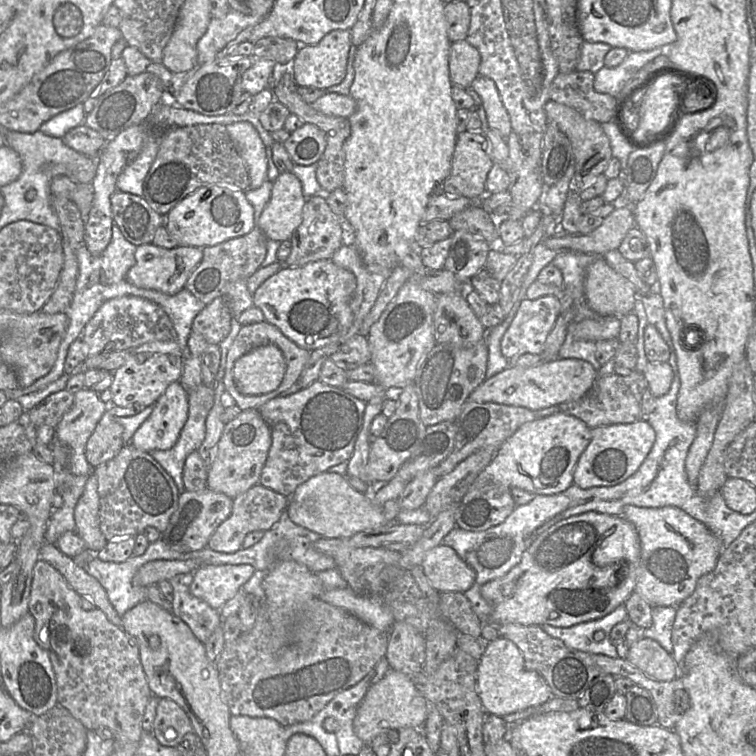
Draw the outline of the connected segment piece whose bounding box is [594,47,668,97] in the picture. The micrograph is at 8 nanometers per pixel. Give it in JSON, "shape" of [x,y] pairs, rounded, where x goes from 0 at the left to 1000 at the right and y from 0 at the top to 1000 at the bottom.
{"shape":[[[870,62],[860,67],[832,69],[820,86],[812,90],[796,89],[787,97],[787,120],[815,128],[839,98],[870,74],[881,71],[882,63]]]}

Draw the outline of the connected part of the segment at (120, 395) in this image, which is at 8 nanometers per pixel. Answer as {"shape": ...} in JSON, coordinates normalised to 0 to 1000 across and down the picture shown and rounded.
{"shape":[[[229,448],[200,451],[172,463],[165,480],[149,492],[146,511],[148,536],[168,538],[185,534],[202,537],[224,508],[237,504],[241,493],[242,464]]]}

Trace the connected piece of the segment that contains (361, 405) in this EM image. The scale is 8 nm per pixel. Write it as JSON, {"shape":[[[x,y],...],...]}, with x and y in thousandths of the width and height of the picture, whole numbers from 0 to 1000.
{"shape":[[[422,503],[380,524],[369,522],[341,540],[358,571],[358,590],[343,639],[381,659],[413,630],[460,611],[480,562],[484,532]]]}

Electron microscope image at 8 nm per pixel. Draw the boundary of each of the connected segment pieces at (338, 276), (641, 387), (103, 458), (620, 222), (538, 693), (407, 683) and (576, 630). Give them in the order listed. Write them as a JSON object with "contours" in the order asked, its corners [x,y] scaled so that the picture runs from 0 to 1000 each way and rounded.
{"contours":[[[[439,343],[409,347],[401,352],[376,353],[348,373],[335,389],[335,405],[343,407],[351,425],[365,431],[380,447],[409,466],[446,452],[467,425],[463,398],[471,384],[470,364],[446,352]]],[[[839,491],[828,497],[810,493],[791,499],[783,512],[765,529],[739,534],[739,545],[766,553],[782,567],[837,560],[848,554],[848,530],[854,516],[856,505],[851,493]]],[[[142,541],[127,562],[112,590],[112,604],[123,618],[148,607],[164,590],[163,565]]],[[[819,270],[799,294],[778,311],[755,311],[739,303],[731,312],[722,313],[714,321],[730,331],[757,331],[798,339],[807,331],[817,329],[837,300],[837,271]]],[[[665,843],[643,853],[632,878],[631,913],[643,943],[664,950],[698,935],[716,933],[733,922],[720,897],[696,884],[692,866],[683,852]]],[[[516,885],[501,902],[487,911],[475,931],[467,955],[468,968],[484,984],[513,966],[540,962],[558,964],[567,933],[540,893]]],[[[821,799],[794,819],[770,823],[755,829],[733,829],[725,825],[716,829],[724,839],[743,847],[754,857],[817,870],[815,853],[807,845],[807,836],[812,827],[829,816],[828,803]]]]}

